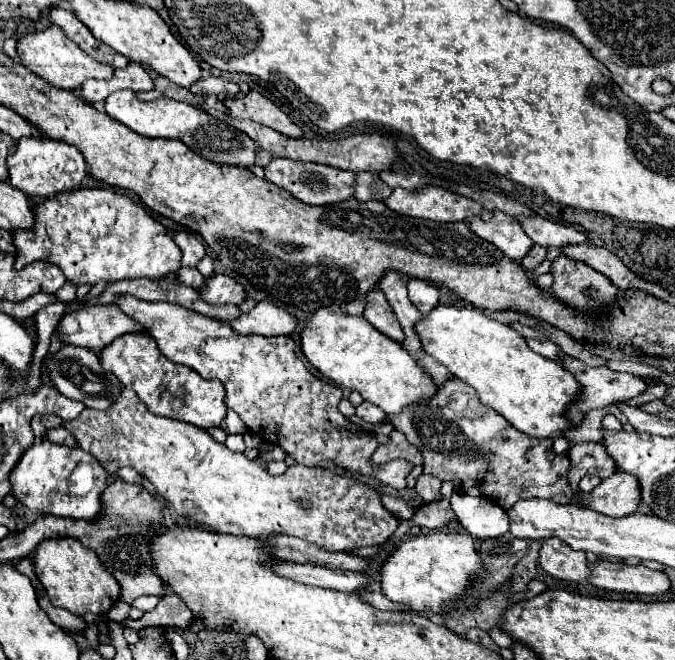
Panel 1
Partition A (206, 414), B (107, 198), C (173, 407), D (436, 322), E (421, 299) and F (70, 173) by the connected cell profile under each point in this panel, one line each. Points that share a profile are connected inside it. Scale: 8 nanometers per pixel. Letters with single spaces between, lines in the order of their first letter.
A C
B
D
E
F

